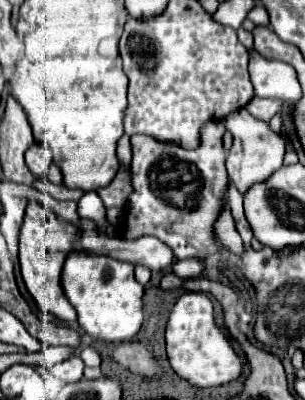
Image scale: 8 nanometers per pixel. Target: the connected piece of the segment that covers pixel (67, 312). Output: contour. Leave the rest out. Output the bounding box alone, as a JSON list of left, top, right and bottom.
[19,201,77,323]

